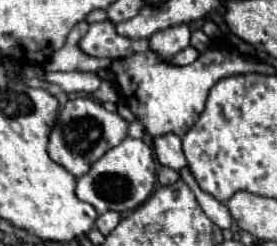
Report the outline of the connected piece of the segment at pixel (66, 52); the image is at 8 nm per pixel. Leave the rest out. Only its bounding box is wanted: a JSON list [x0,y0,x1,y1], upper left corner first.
[45,20,111,72]

